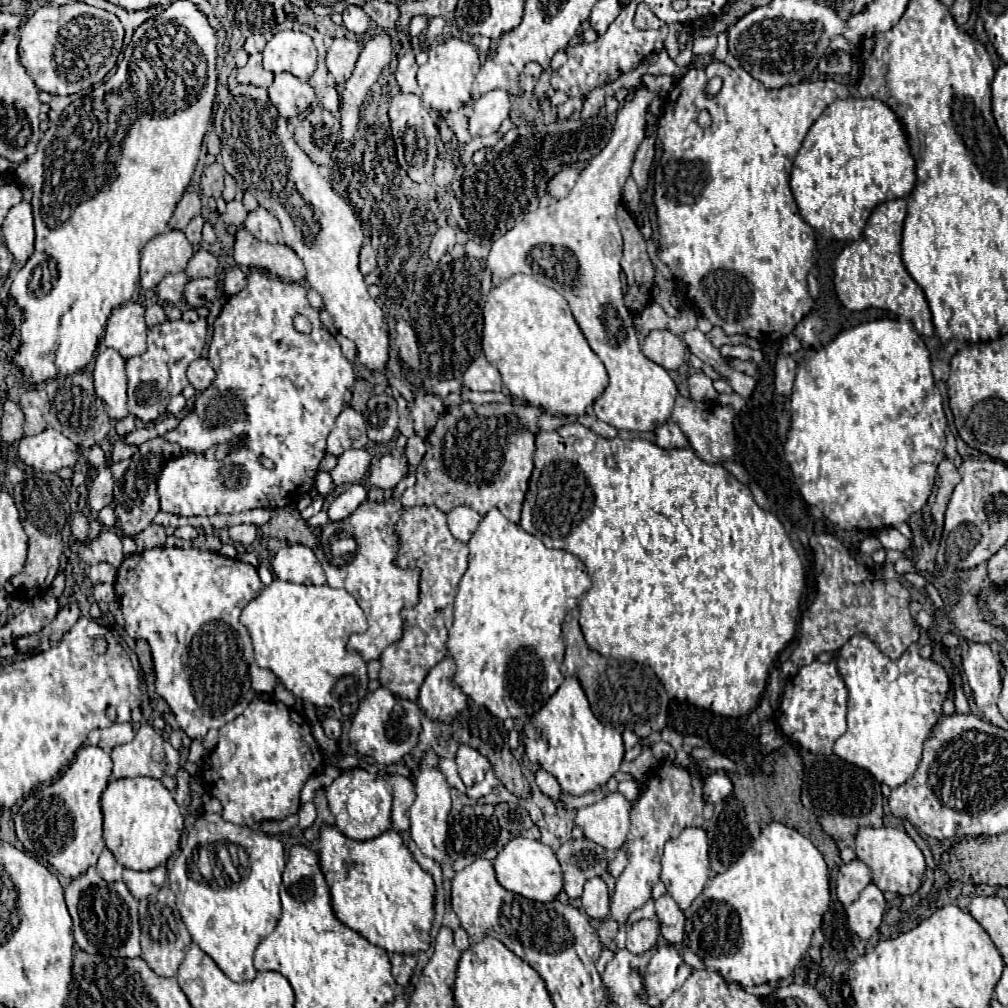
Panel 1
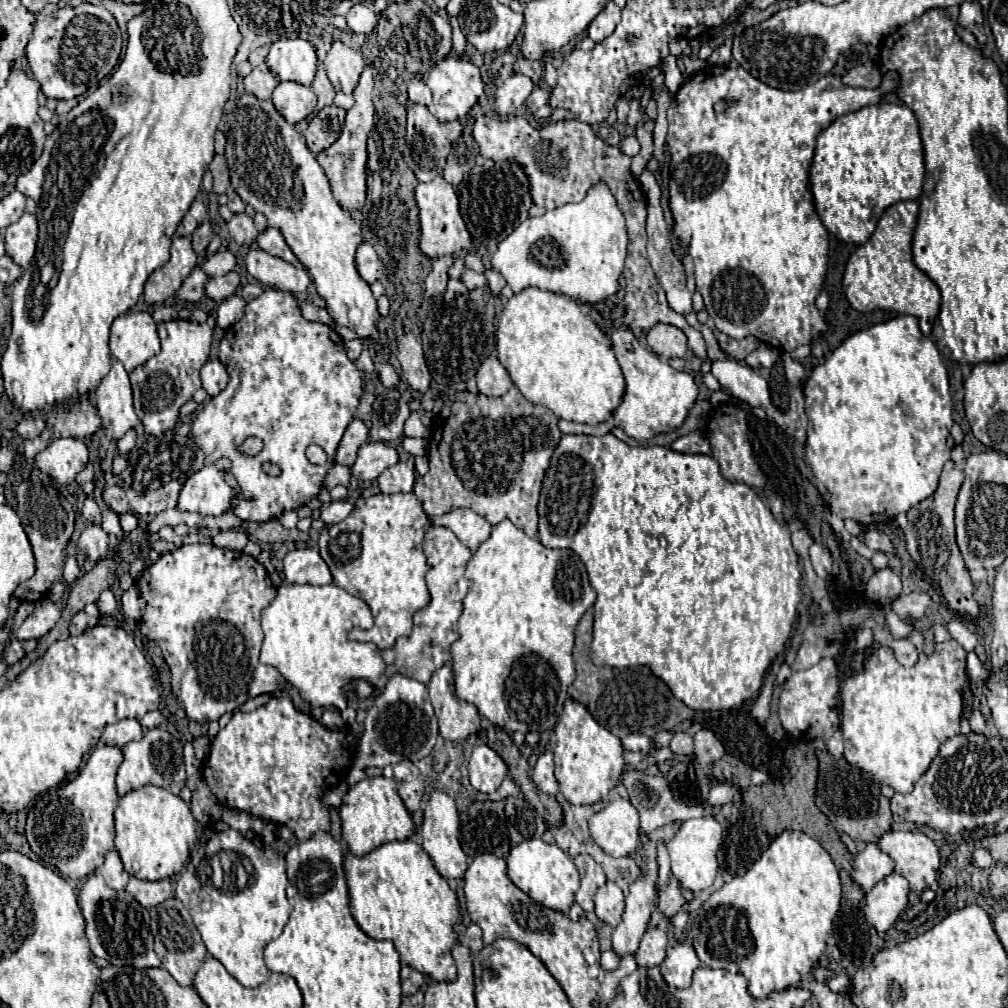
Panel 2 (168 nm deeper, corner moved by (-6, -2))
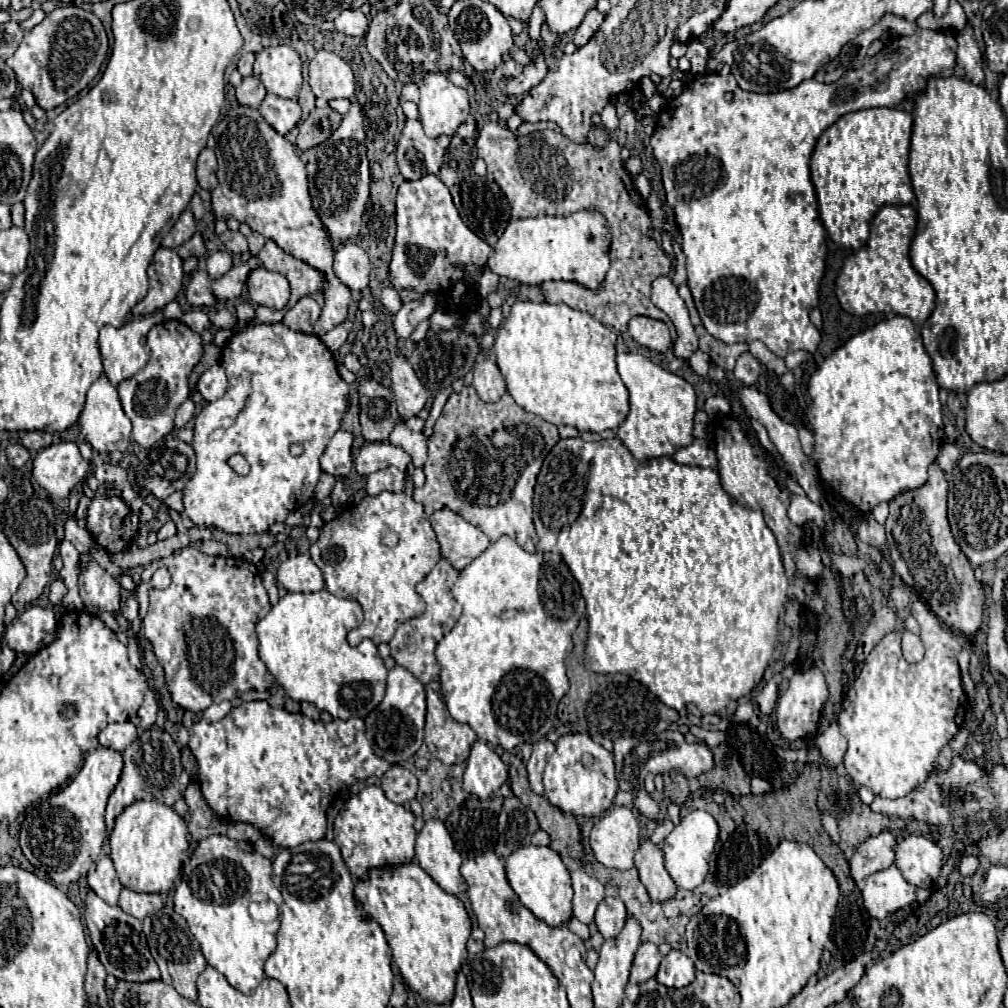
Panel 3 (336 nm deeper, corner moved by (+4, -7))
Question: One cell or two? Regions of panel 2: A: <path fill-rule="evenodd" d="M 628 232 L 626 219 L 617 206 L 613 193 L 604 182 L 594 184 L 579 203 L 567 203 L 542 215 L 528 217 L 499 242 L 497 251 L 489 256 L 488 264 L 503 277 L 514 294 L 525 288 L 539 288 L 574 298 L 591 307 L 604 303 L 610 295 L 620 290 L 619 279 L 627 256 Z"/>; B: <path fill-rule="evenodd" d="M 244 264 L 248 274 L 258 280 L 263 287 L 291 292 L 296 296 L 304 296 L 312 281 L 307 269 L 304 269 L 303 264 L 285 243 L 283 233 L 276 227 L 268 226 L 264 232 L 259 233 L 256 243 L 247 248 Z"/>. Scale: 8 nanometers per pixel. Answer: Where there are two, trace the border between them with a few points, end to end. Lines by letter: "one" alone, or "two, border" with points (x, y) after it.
A: one
B: two, border (255, 245), (297, 267), (303, 268)

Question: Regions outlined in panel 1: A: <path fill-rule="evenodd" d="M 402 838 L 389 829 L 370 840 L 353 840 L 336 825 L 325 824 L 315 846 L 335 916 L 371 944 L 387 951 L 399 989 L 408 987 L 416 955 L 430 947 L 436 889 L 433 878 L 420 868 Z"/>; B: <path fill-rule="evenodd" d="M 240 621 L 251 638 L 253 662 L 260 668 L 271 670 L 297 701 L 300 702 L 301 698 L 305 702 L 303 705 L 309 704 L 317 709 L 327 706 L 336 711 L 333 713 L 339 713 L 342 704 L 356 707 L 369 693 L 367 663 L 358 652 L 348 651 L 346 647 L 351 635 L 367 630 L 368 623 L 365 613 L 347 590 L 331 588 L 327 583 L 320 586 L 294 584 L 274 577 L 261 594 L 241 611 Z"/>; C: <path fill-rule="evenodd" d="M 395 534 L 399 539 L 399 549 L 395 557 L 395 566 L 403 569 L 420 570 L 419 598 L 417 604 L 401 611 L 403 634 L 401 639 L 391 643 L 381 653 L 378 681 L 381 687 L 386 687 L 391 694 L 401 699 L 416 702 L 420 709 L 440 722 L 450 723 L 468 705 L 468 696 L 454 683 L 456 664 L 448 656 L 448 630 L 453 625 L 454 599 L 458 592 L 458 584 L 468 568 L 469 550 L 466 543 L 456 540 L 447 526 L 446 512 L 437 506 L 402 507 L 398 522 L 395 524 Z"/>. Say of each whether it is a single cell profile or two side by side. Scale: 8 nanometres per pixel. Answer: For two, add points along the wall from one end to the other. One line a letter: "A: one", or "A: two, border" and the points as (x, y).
A: two, border (388, 953), (411, 953), (415, 955)
B: one
C: two, border (447, 655), (426, 674), (421, 682), (416, 701)

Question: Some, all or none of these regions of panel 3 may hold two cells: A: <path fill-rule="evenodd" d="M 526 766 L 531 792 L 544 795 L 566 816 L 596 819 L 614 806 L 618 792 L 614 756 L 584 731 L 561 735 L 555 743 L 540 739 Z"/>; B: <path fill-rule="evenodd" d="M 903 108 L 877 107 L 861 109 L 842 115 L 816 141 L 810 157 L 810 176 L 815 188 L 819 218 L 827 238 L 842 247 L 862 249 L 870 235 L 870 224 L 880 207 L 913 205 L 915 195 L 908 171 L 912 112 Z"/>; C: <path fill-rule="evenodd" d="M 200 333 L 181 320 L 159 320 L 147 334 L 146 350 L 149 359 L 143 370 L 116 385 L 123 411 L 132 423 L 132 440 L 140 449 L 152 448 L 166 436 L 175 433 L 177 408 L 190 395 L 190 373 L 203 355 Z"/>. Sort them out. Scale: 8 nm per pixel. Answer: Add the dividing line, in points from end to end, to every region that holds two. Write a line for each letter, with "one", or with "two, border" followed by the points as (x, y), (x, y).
A: two, border (554, 743), (554, 747), (548, 753), (541, 776), (544, 794)
B: one
C: one

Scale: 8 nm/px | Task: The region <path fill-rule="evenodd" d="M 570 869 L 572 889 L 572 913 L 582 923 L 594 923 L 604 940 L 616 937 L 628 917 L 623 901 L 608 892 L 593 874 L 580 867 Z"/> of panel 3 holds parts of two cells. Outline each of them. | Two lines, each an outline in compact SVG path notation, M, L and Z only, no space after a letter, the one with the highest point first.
M580 867L570 869L572 889L572 913L582 923L590 925L594 922L597 905L608 892L607 888L599 882L593 874L587 873Z
M607 892L606 897L596 907L594 924L604 940L616 937L628 917L623 901L616 894Z

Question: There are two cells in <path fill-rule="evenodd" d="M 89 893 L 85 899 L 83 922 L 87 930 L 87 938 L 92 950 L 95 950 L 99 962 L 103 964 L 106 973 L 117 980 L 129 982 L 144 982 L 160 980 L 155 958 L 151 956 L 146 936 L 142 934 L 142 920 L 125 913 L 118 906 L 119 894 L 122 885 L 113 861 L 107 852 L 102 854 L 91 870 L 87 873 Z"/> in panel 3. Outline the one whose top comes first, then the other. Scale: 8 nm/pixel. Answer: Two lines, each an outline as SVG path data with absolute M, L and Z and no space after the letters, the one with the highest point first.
M107 852L102 854L91 870L87 873L87 882L90 890L95 891L100 899L107 904L115 906L118 904L119 894L122 891L122 885L113 861Z
M89 890L86 898L82 910L87 938L106 973L116 977L117 980L129 982L160 980L160 969L155 958L151 956L146 936L142 934L142 920L125 913L118 904L115 906L107 904L93 890Z

